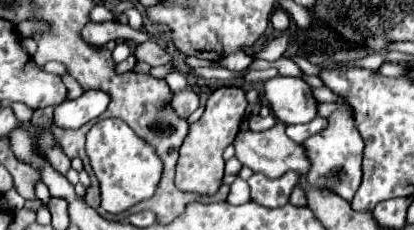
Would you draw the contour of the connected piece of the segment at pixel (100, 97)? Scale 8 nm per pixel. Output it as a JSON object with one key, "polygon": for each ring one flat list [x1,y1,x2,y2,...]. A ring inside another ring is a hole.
{"polygon":[[84,91,82,97,74,101,66,99,62,105,54,109,54,125,64,129,78,129,102,115,108,103,110,99,104,91]]}

